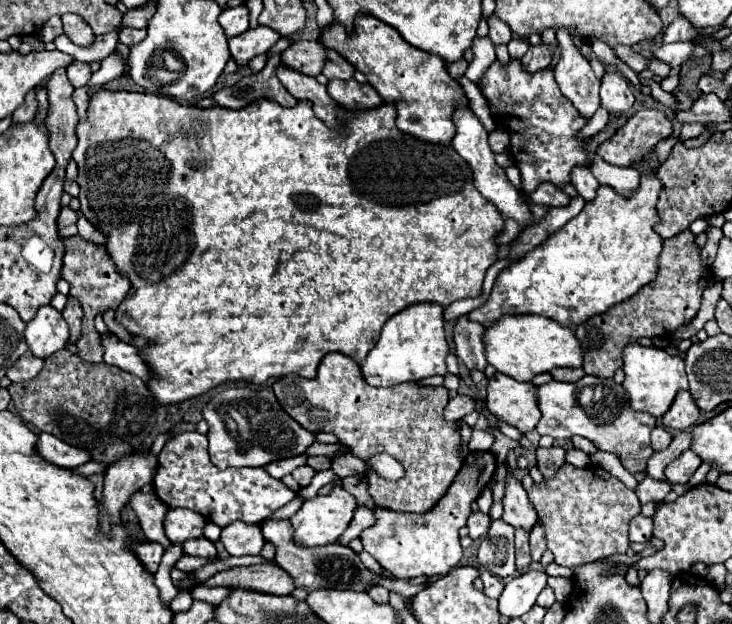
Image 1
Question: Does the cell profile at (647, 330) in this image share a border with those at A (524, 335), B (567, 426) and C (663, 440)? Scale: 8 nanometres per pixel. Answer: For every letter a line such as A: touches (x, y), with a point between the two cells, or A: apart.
A: touches (580, 346)
B: touches (598, 376)
C: apart

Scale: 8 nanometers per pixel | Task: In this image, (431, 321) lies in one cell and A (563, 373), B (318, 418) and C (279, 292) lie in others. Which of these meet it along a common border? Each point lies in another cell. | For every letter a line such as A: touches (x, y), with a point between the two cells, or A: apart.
A: apart
B: touches (381, 386)
C: touches (392, 316)

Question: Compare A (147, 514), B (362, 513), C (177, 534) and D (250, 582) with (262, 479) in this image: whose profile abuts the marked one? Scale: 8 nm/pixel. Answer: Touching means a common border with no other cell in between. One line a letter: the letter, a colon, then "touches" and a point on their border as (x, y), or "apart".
A: touches (161, 500)
B: apart
C: touches (190, 509)
D: apart

